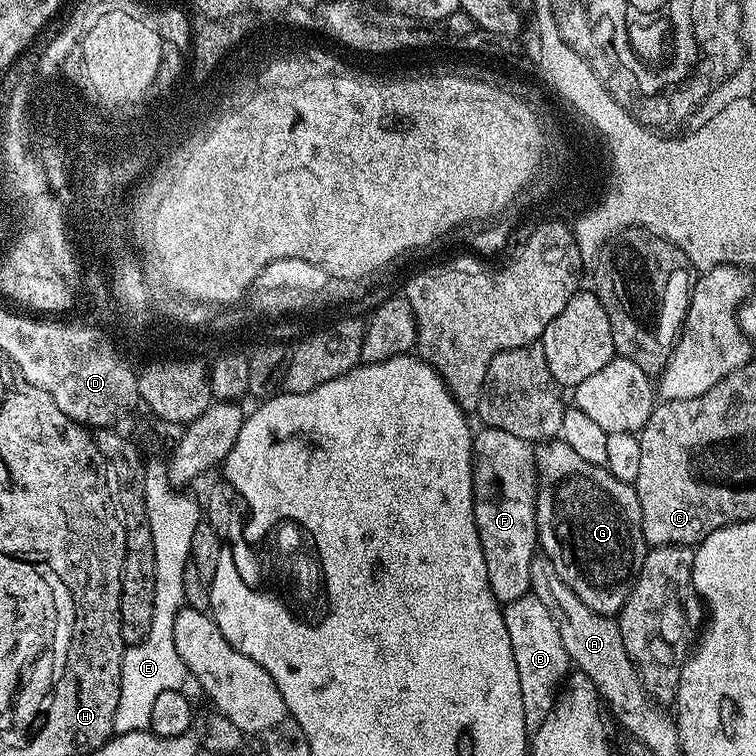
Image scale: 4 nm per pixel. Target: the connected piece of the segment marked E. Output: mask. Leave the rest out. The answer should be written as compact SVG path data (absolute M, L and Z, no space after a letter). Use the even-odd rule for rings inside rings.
M152 470L144 473L146 514L150 518L150 538L154 538L154 620L141 644L125 647L118 710L114 710L113 733L148 732L154 701L162 690L183 689L186 669L174 646L174 618L185 605L182 574L190 563L190 541L202 522L202 504L192 496L179 496L167 475Z

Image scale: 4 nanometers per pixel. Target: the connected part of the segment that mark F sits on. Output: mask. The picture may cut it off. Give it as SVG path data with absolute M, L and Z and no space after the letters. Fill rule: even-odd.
M481 427L472 437L472 501L474 502L474 522L478 526L478 538L482 542L482 554L486 558L486 574L490 578L490 590L494 598L501 605L514 602L514 598L522 598L530 592L530 562L538 554L538 537L536 534L536 490L538 477L536 475L536 461L534 448L531 443L522 438L514 438L514 434L506 430L494 430L493 428Z

